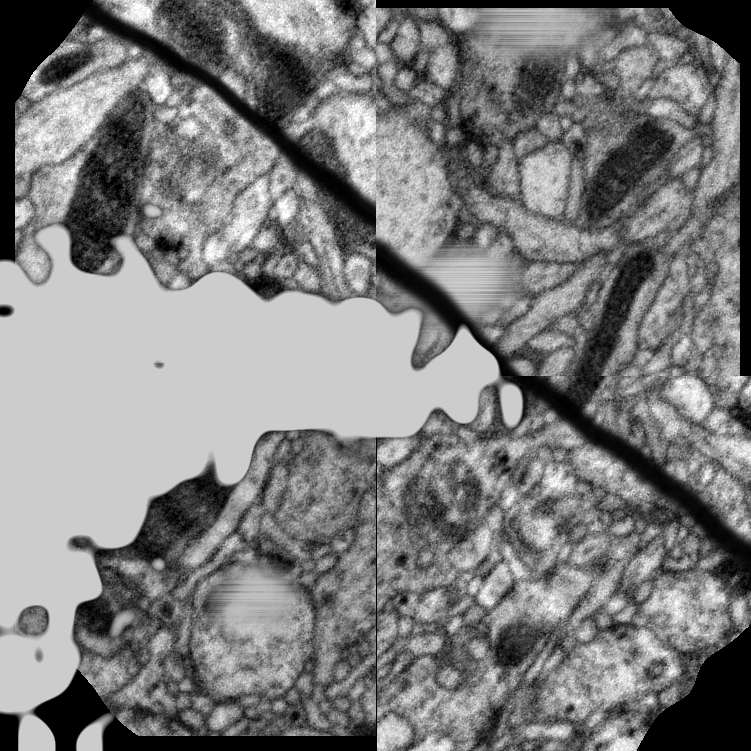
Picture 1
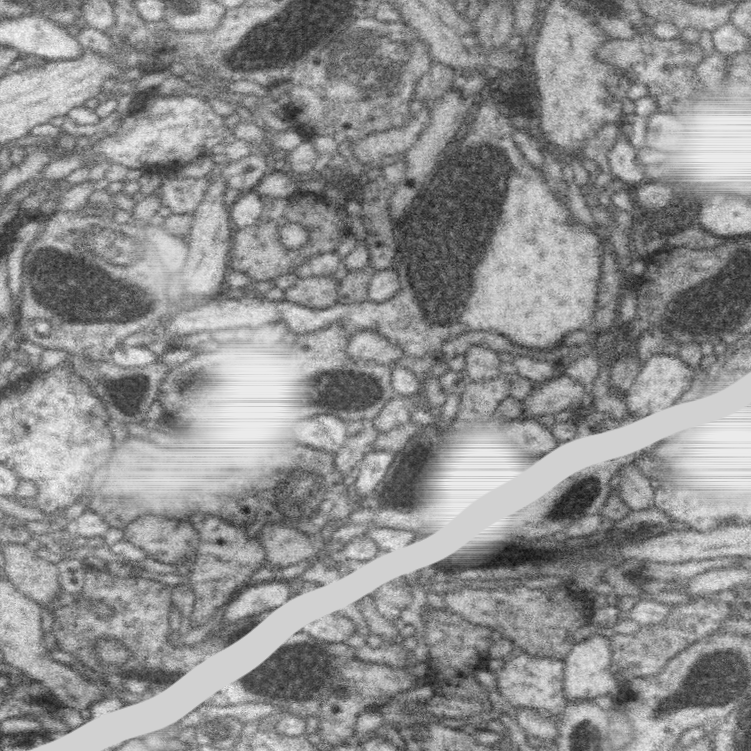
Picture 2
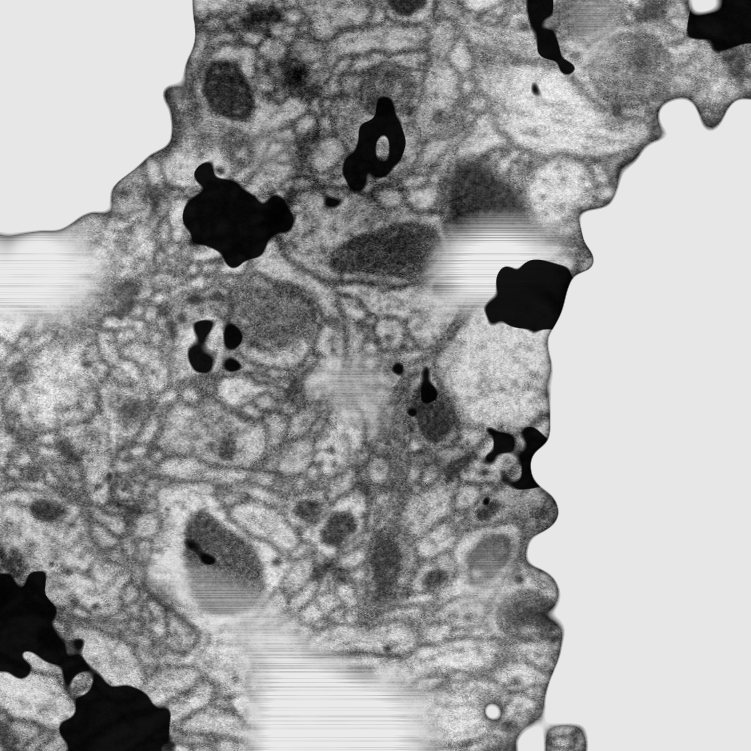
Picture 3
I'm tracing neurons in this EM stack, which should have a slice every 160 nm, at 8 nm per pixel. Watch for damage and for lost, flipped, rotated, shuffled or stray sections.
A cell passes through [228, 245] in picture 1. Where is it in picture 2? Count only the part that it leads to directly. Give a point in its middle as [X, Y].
[381, 146]

